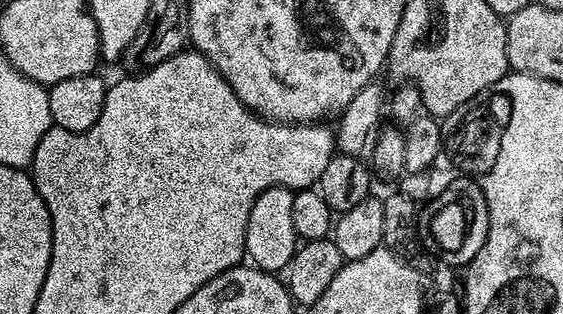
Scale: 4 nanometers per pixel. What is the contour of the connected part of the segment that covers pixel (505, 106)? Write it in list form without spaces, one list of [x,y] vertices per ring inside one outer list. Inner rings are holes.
[[[505,78],[488,91],[471,97],[455,113],[444,116],[441,123],[441,141],[448,162],[464,178],[473,179],[479,189],[485,188],[485,175],[497,171],[497,159],[501,159],[501,147],[505,147],[505,135],[509,135],[509,123],[513,123],[513,95],[505,91]]]

